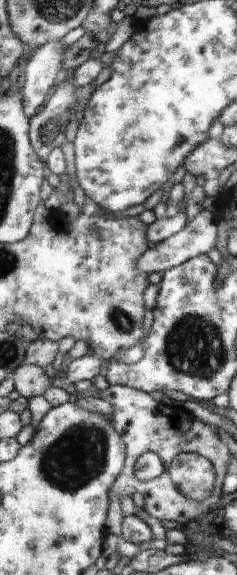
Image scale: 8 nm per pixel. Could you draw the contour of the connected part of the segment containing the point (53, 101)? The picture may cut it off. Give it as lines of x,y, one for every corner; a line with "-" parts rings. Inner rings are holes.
70,74
65,82
52,88
42,111
30,118
30,141
44,163
52,150
65,142
64,131
76,101
75,89

